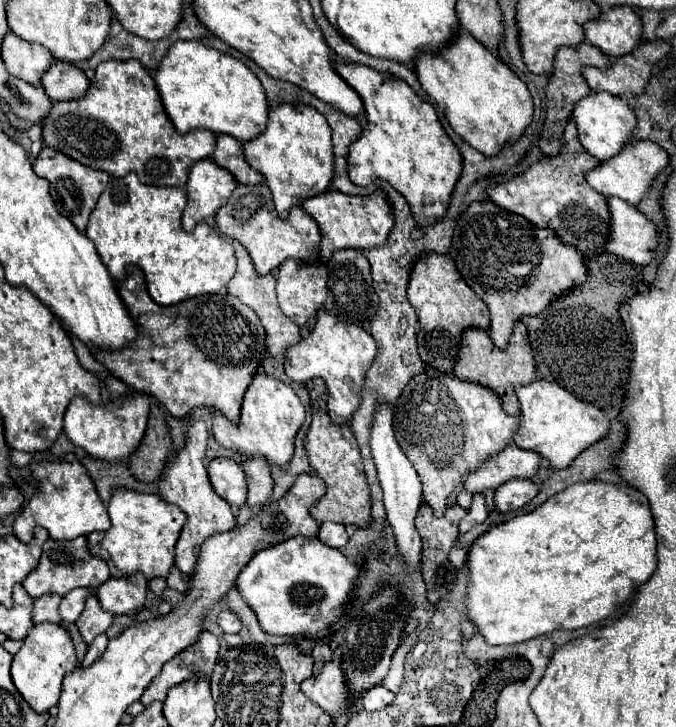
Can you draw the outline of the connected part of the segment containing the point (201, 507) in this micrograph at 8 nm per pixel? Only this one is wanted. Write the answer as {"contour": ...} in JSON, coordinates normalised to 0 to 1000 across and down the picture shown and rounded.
{"contour":[[[300,578],[280,580],[274,613],[250,627],[250,633],[247,633],[250,641],[244,641],[241,655],[235,657],[235,682],[253,693],[262,693],[277,707],[277,721],[268,729],[268,737],[262,746],[262,759],[259,759],[259,779],[277,792],[283,792],[288,784],[288,759],[294,757],[300,743],[321,732],[339,732],[351,724],[342,696],[315,674],[315,669],[306,657],[303,613],[306,613],[303,580]]]}

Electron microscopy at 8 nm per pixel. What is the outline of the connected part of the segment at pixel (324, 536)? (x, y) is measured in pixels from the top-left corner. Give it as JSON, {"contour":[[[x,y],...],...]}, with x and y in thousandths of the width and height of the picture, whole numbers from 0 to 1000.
{"contour":[[[475,718],[472,743],[490,754],[507,754],[516,746],[516,737],[510,732],[510,724],[496,718]]]}

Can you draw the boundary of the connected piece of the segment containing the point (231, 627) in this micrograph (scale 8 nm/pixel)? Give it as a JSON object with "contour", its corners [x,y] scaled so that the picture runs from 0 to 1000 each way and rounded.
{"contour":[[[330,836],[327,839],[327,845],[324,845],[324,850],[321,850],[321,858],[327,861],[327,867],[330,869],[336,869],[336,872],[351,872],[354,867],[357,867],[357,853],[354,853],[354,847],[351,845],[345,845],[339,836]]]}

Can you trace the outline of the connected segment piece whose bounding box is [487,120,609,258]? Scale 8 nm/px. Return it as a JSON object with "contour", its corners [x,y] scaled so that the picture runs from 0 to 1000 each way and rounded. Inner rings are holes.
{"contour":[[[848,165],[836,171],[836,184],[833,184],[833,198],[830,209],[815,217],[800,217],[794,226],[783,228],[777,237],[732,253],[720,259],[720,267],[729,278],[735,278],[741,286],[762,292],[791,311],[812,311],[824,319],[824,325],[836,336],[848,336],[857,347],[862,347],[868,355],[880,352],[889,347],[889,338],[898,330],[901,322],[901,289],[898,289],[898,275],[871,259],[865,253],[862,239],[871,231],[880,231],[886,226],[883,217],[871,215],[854,193],[854,173]],[[871,338],[880,338],[874,347]]]}

